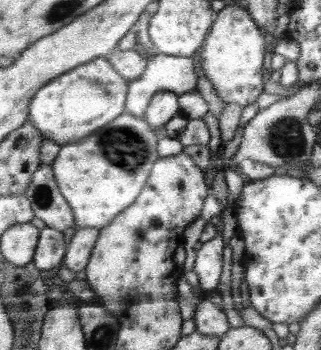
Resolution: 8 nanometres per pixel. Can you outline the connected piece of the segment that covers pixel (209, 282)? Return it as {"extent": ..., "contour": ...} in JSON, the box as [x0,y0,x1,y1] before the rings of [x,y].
{"extent":[194,234,223,292],"contour":[[[216,234],[215,238],[204,242],[195,260],[194,271],[199,276],[199,288],[205,292],[211,292],[219,284],[221,276],[221,264],[223,264],[223,236]]]}

